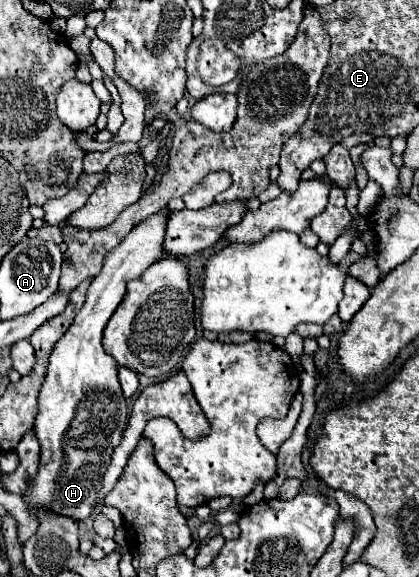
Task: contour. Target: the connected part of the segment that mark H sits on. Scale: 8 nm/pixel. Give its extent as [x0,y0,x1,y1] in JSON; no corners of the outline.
[23,208,169,520]

